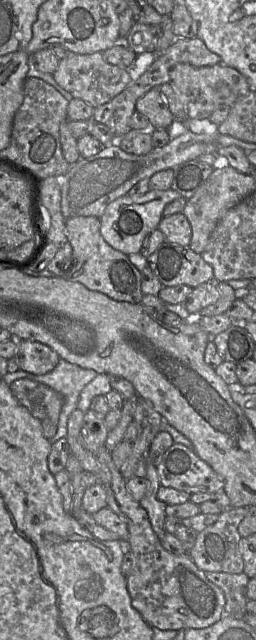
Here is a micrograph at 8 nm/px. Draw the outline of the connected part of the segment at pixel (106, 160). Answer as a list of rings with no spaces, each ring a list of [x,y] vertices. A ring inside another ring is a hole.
[[[187,131],[170,140],[162,148],[153,148],[147,154],[135,155],[127,153],[118,146],[104,147],[98,154],[83,158],[70,164],[65,173],[65,184],[61,193],[61,209],[68,219],[76,216],[96,216],[100,218],[106,207],[114,200],[128,194],[129,190],[140,180],[149,179],[153,174],[196,160],[202,155],[218,155],[222,147],[236,146],[236,138],[220,133],[195,134]]]

